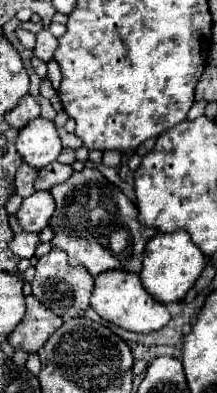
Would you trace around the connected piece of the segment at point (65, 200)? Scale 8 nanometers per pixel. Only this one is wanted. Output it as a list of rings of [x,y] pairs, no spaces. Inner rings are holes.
[[[84,168],[82,172],[74,172],[70,180],[54,186],[50,194],[56,200],[56,212],[50,220],[50,226],[56,232],[52,246],[66,250],[72,266],[84,266],[92,276],[106,270],[124,270],[136,274],[142,270],[142,250],[158,230],[148,228],[138,220],[136,206],[120,192],[120,188],[110,184],[98,170]],[[124,228],[128,234],[126,248],[110,248],[110,236]]]

